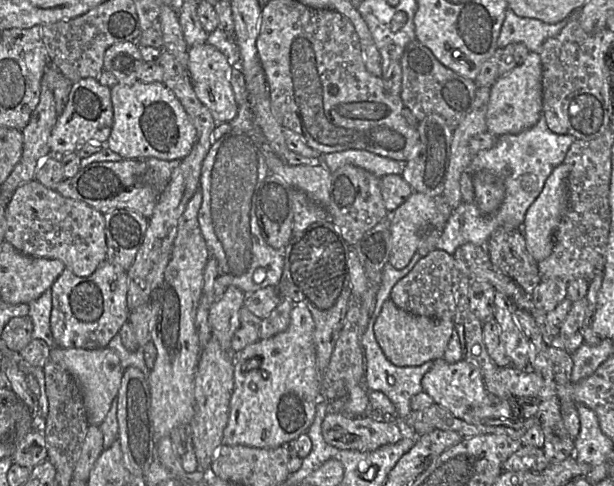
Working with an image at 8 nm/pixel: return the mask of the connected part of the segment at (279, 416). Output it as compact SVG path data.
M295 303L288 328L233 352L234 389L223 433L227 445L277 448L306 433L320 398L320 372L314 342L314 320L304 303Z

